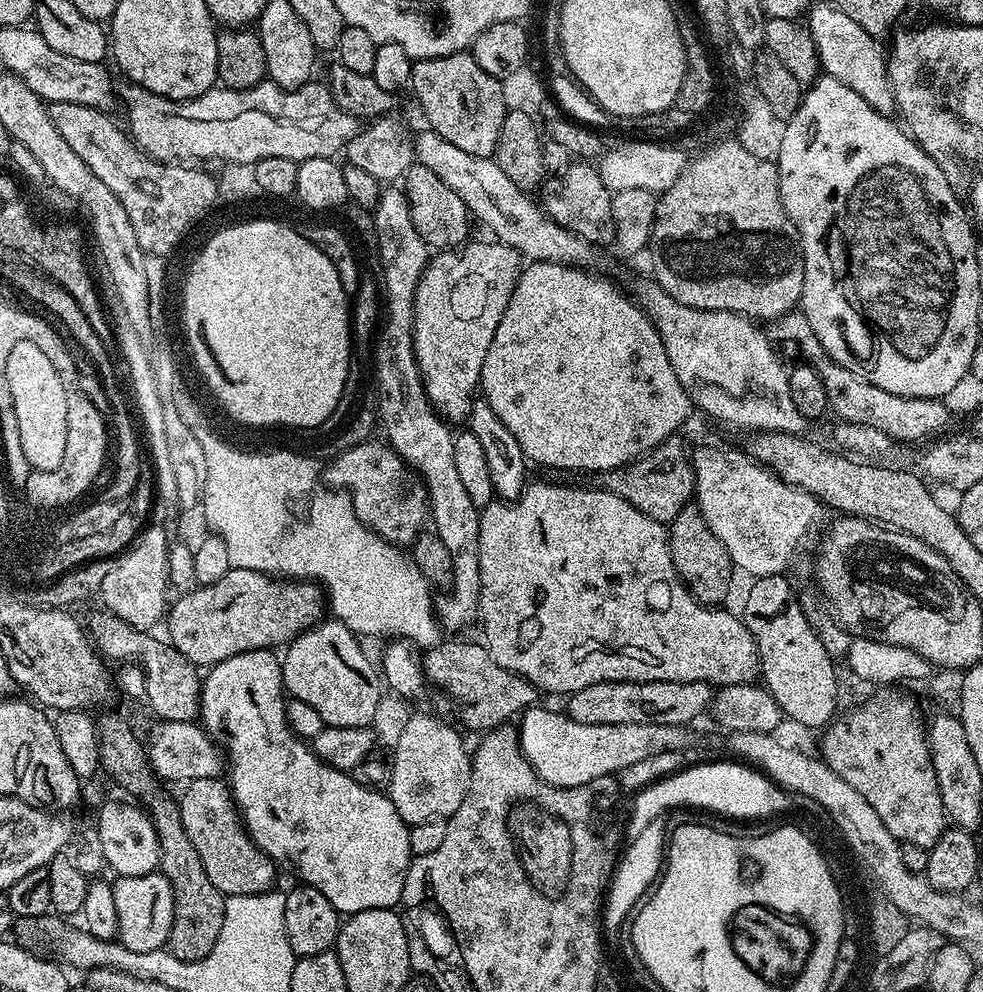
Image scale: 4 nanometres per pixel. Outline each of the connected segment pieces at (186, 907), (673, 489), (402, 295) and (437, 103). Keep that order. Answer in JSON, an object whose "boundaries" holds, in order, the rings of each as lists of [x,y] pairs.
{"boundaries":[[[[104,712],[95,717],[98,734],[98,752],[100,768],[108,771],[113,782],[125,788],[132,796],[140,796],[143,805],[158,836],[160,847],[160,866],[158,871],[172,884],[174,894],[174,922],[170,926],[167,949],[179,960],[201,960],[214,950],[214,942],[218,942],[218,934],[224,921],[225,897],[206,878],[206,869],[202,866],[202,858],[198,858],[198,850],[186,838],[186,826],[182,826],[179,803],[164,793],[165,785],[159,776],[152,771],[148,763],[145,747],[141,744],[136,732],[116,712]]],[[[676,438],[665,440],[648,455],[641,456],[631,464],[599,473],[599,487],[606,488],[610,494],[618,494],[618,498],[626,498],[630,506],[642,510],[642,514],[654,518],[659,524],[671,524],[683,508],[689,507],[696,484],[689,449],[684,449],[678,441]]],[[[388,186],[381,191],[380,200],[374,209],[374,233],[376,232],[376,248],[380,251],[380,264],[384,267],[384,284],[382,280],[382,296],[386,301],[386,315],[382,320],[382,327],[375,341],[376,348],[376,392],[380,395],[378,420],[382,425],[382,432],[386,437],[389,448],[408,463],[409,468],[415,470],[425,486],[428,487],[428,506],[430,509],[430,524],[437,536],[446,542],[446,550],[450,550],[450,558],[454,574],[452,583],[443,594],[437,595],[434,600],[434,611],[441,629],[456,632],[467,626],[471,620],[475,621],[480,607],[480,571],[478,570],[478,526],[480,525],[481,509],[476,508],[470,500],[466,489],[462,486],[457,467],[454,466],[455,435],[449,421],[436,413],[424,389],[424,383],[418,370],[416,355],[412,349],[412,327],[414,326],[414,294],[418,282],[424,273],[424,267],[430,259],[430,249],[414,230],[414,218],[410,218],[408,197],[399,187]]],[[[462,51],[415,61],[410,88],[416,91],[431,131],[458,146],[458,150],[466,150],[466,154],[492,156],[495,153],[506,111],[505,85],[497,77],[486,74],[471,54]]]]}

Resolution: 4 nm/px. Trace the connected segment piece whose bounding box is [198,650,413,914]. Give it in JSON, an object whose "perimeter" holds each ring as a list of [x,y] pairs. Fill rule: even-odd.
{"perimeter":[[[254,650],[243,652],[234,658],[226,658],[221,664],[213,664],[207,669],[200,686],[200,702],[198,705],[198,720],[213,744],[219,746],[226,753],[226,783],[232,791],[232,801],[240,814],[248,836],[260,849],[272,859],[277,866],[289,868],[297,877],[297,881],[309,884],[311,888],[317,888],[341,914],[351,914],[370,910],[371,908],[395,909],[400,904],[400,895],[404,889],[404,873],[407,872],[409,863],[413,857],[410,850],[410,838],[408,837],[409,825],[398,814],[394,802],[383,791],[367,788],[357,782],[349,773],[338,770],[326,762],[317,758],[315,752],[305,741],[299,739],[292,732],[286,718],[286,693],[284,690],[284,678],[280,675],[281,661],[277,653],[272,650]]]}

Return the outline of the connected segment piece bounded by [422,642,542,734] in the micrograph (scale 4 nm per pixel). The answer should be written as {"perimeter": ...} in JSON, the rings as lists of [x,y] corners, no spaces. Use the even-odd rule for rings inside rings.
{"perimeter":[[[442,642],[423,653],[422,663],[427,683],[437,684],[450,699],[456,700],[465,726],[475,734],[490,732],[493,728],[505,725],[511,721],[508,720],[511,716],[519,717],[542,696],[540,689],[535,688],[529,680],[498,666],[498,662],[490,658],[487,648],[480,642]]]}

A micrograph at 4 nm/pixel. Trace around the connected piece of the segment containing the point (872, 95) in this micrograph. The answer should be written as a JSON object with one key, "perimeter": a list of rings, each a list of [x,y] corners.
{"perimeter":[[[835,3],[816,4],[807,13],[806,27],[808,33],[814,38],[814,46],[818,50],[818,58],[820,59],[820,67],[823,75],[838,78],[838,82],[842,82],[842,86],[850,86],[850,90],[854,90],[854,94],[858,94],[862,98],[866,98],[866,102],[870,102],[870,106],[874,106],[874,110],[888,114],[893,111],[892,87],[888,81],[888,66],[886,63],[886,52],[882,47],[881,41],[875,36],[871,36],[866,30],[862,30],[862,26],[858,22],[854,22],[854,18],[850,18],[850,14],[846,14],[842,9],[837,8]]]}

